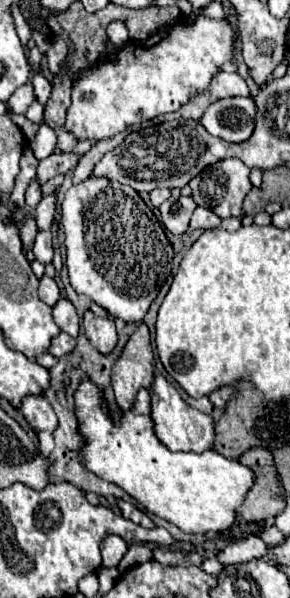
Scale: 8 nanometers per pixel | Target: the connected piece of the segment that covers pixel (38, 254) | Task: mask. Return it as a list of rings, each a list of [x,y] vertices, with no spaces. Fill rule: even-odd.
[[[39,230],[37,238],[35,238],[33,254],[35,254],[35,260],[39,260],[41,264],[51,264],[51,260],[53,260],[53,246],[51,246],[51,232],[43,232],[43,230]]]

